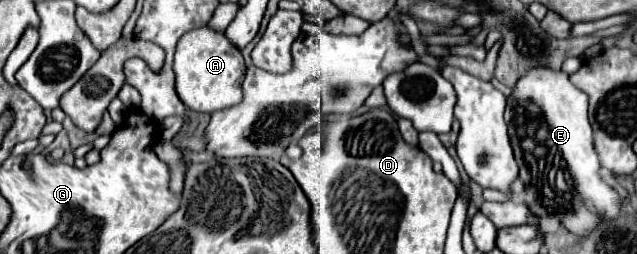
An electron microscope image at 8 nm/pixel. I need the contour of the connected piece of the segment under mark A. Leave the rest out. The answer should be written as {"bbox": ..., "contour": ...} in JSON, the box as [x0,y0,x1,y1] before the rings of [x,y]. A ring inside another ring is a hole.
{"bbox":[175,26,245,114],"contour":[[[207,26],[187,32],[175,52],[175,92],[191,112],[213,114],[223,108],[233,108],[243,100],[241,82],[245,76],[245,62],[241,52],[225,38]]]}

